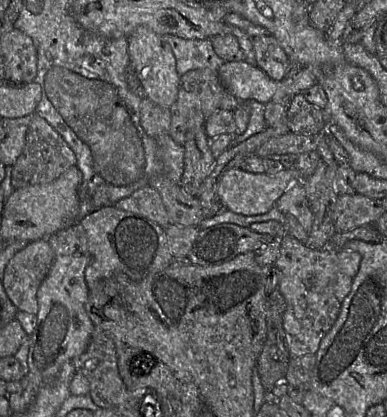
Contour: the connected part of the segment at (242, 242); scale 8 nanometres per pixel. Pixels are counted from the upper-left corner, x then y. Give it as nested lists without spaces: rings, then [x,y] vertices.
[[[225,223],[201,229],[186,262],[212,266],[228,262],[250,251],[268,246],[275,241],[267,234],[260,234],[236,224]]]

